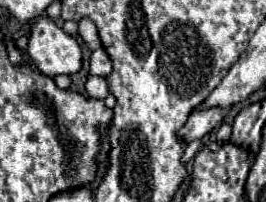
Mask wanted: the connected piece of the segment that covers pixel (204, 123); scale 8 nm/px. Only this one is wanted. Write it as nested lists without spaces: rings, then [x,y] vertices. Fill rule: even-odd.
[[[220,107],[190,113],[186,125],[182,127],[182,131],[178,131],[180,143],[190,143],[194,139],[202,139],[204,135],[208,135],[214,127],[218,127],[224,121],[226,113],[228,113],[228,109],[220,109]]]

